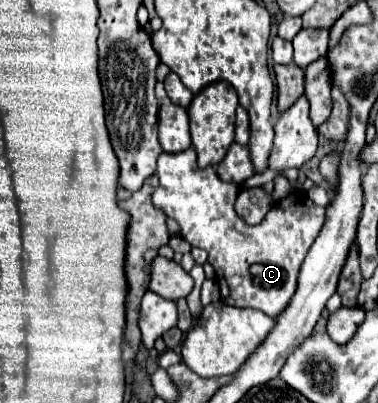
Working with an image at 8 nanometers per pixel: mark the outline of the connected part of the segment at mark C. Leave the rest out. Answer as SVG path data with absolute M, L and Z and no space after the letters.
M192 147L182 153L162 153L156 175L160 179L152 197L156 207L178 221L180 235L192 247L208 251L222 301L232 307L254 307L276 319L296 293L302 261L324 225L326 209L314 205L304 191L294 191L278 201L280 205L274 205L260 225L246 225L234 213L238 185L224 183L214 167L200 169Z

